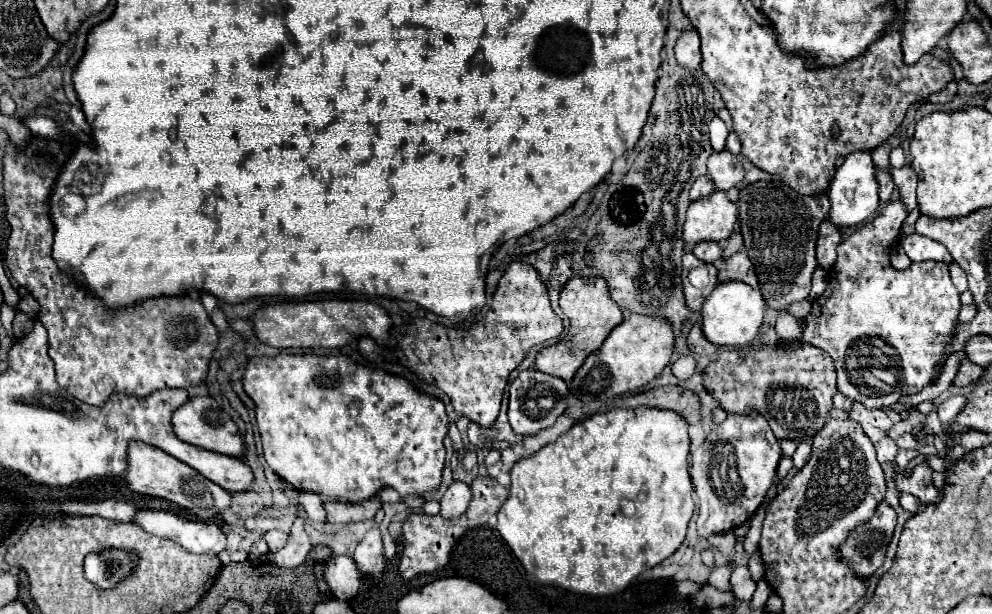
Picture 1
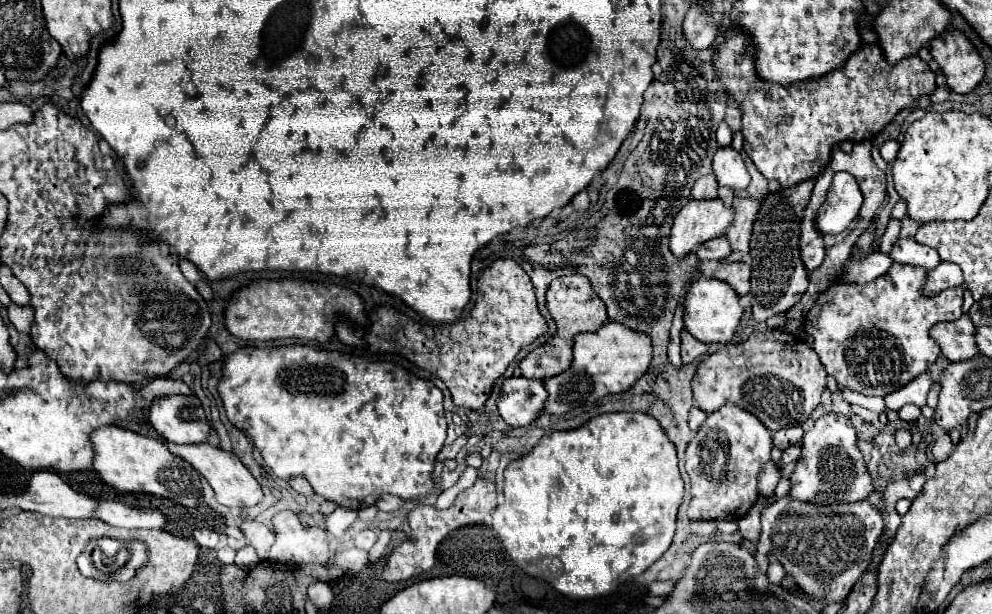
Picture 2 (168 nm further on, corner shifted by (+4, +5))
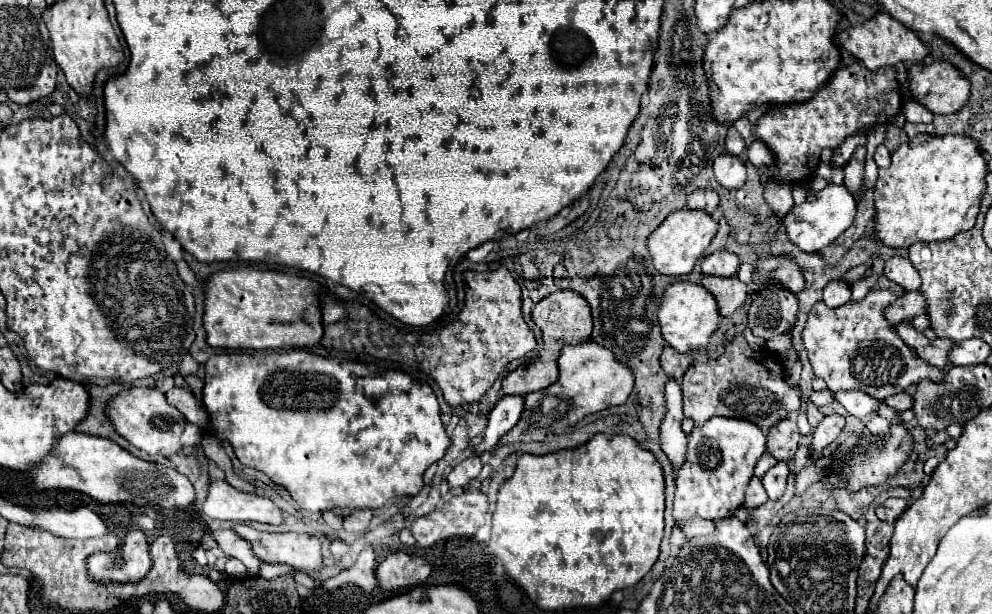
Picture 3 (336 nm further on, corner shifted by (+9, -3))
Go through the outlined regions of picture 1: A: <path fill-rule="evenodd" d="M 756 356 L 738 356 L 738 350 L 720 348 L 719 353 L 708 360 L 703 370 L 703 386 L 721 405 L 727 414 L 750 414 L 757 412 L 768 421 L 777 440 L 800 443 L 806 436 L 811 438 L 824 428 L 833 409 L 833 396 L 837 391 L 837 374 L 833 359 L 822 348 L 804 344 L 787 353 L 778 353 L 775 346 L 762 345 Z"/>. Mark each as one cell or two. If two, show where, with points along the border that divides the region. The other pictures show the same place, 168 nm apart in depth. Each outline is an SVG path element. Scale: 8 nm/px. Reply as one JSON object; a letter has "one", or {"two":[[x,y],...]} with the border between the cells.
{"A":"one"}

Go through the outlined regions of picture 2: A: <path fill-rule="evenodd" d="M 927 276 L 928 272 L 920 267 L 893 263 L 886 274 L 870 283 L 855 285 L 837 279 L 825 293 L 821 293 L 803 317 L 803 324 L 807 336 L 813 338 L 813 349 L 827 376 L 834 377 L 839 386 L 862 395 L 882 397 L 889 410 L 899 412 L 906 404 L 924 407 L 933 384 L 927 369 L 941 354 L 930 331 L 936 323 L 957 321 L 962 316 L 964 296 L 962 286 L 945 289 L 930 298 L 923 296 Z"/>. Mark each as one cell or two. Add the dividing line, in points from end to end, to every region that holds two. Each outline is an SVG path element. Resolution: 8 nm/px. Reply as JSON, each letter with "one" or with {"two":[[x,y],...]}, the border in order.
{"A":{"two":[[926,372],[920,373],[911,381],[893,390],[883,398]]}}

